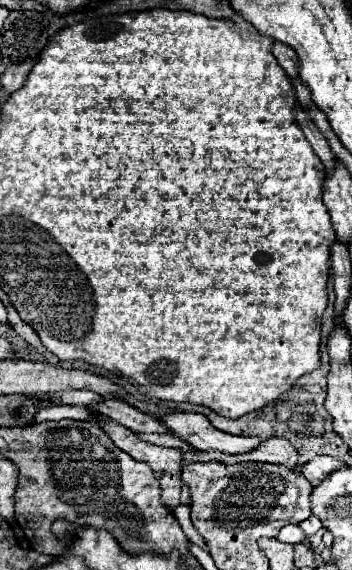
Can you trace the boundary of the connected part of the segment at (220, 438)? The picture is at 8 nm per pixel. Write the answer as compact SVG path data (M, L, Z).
M177 412L163 418L165 426L175 432L175 436L183 438L197 450L217 450L223 454L245 454L257 448L263 440L259 438L245 438L245 436L231 436L227 432L215 430L215 426L203 416L193 412Z

